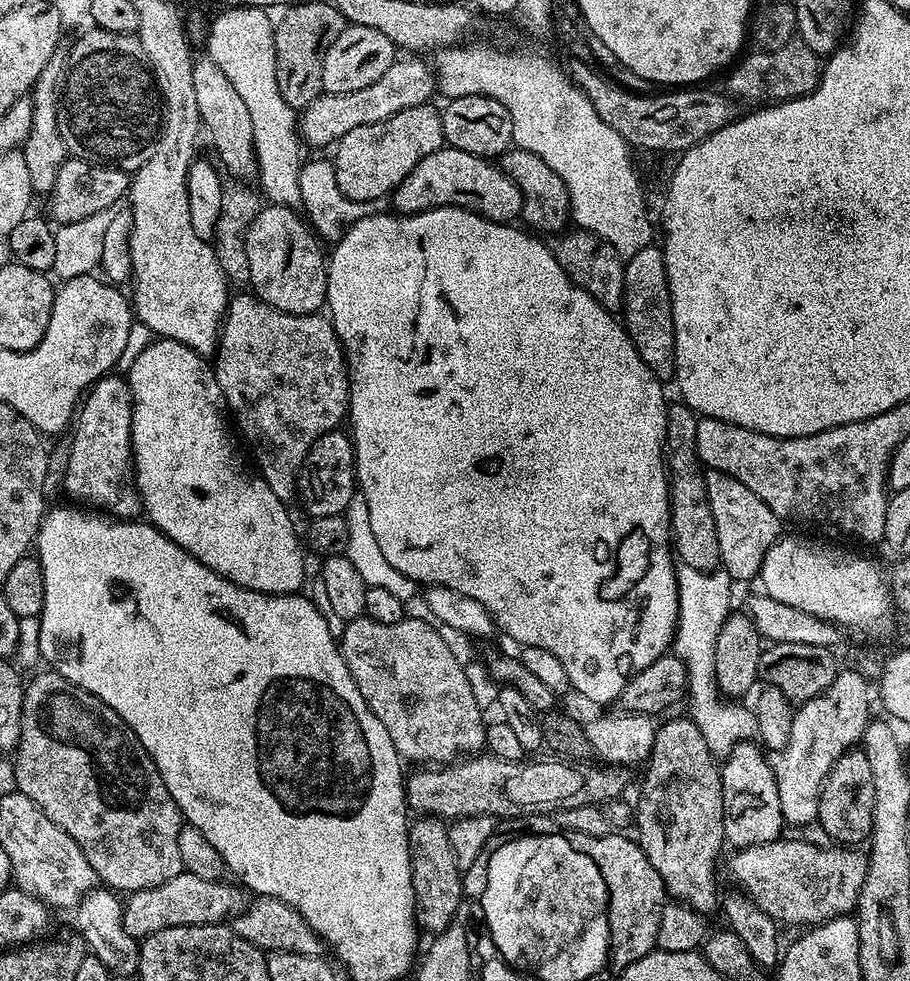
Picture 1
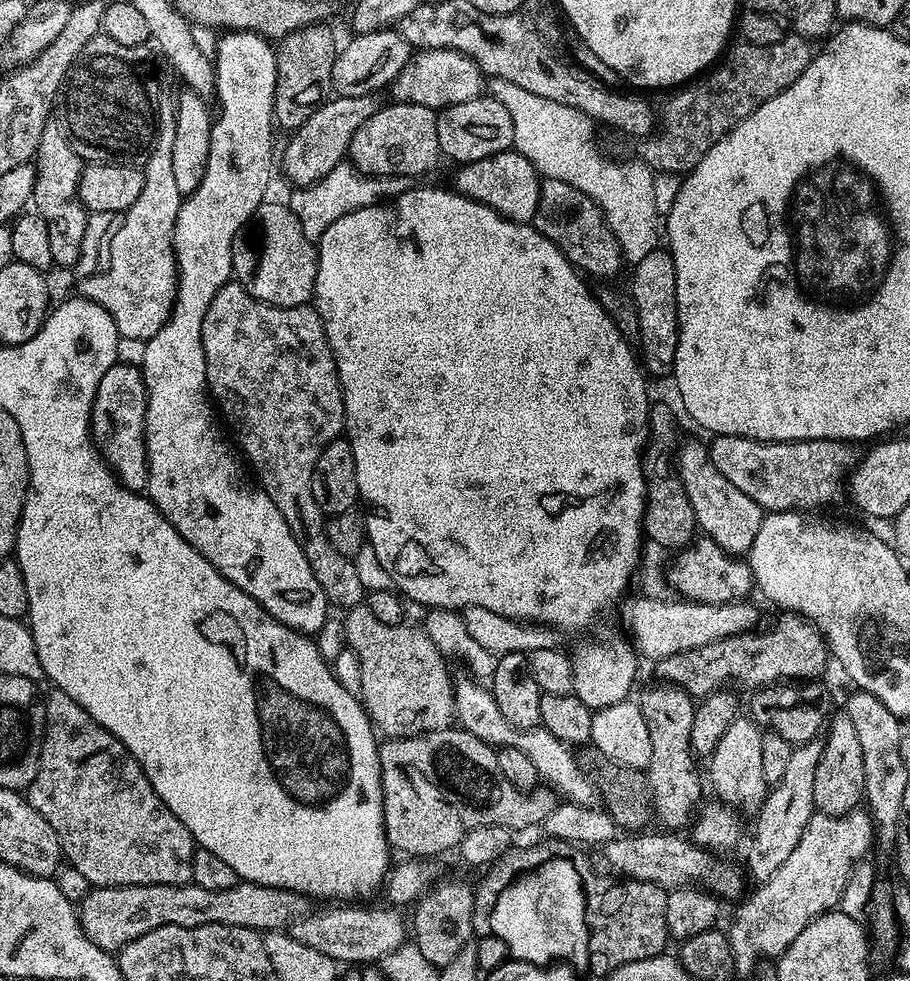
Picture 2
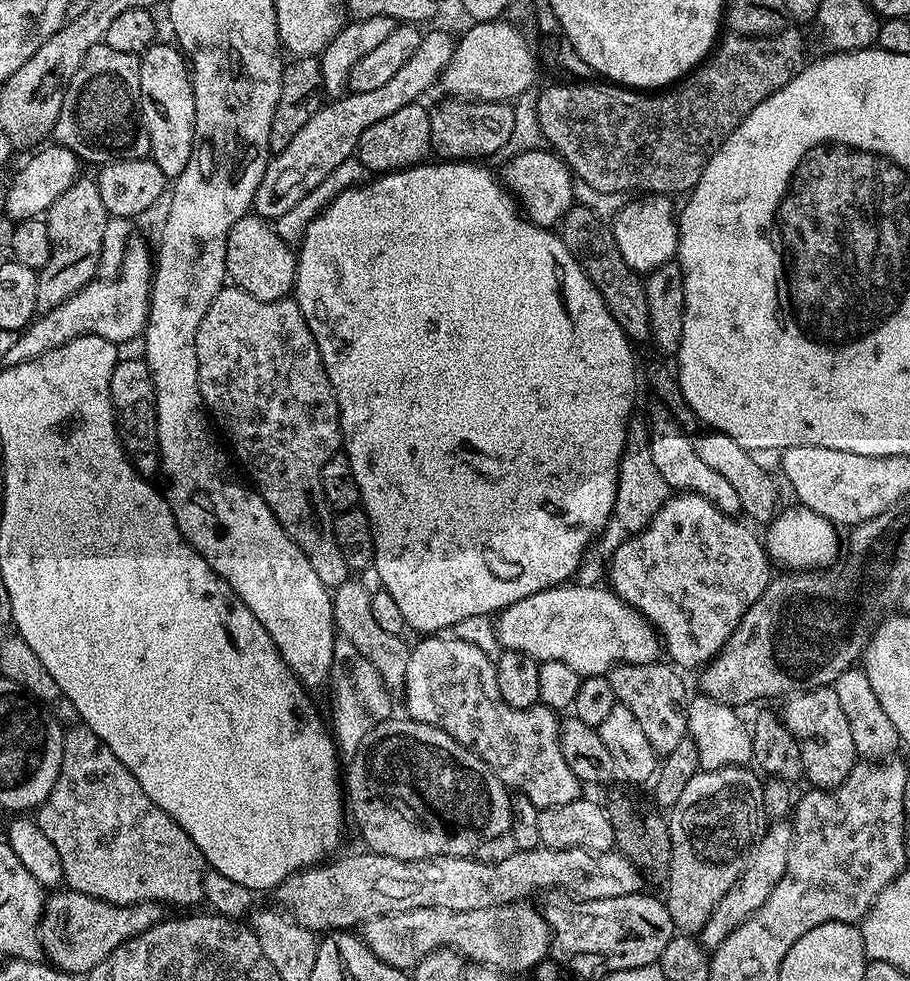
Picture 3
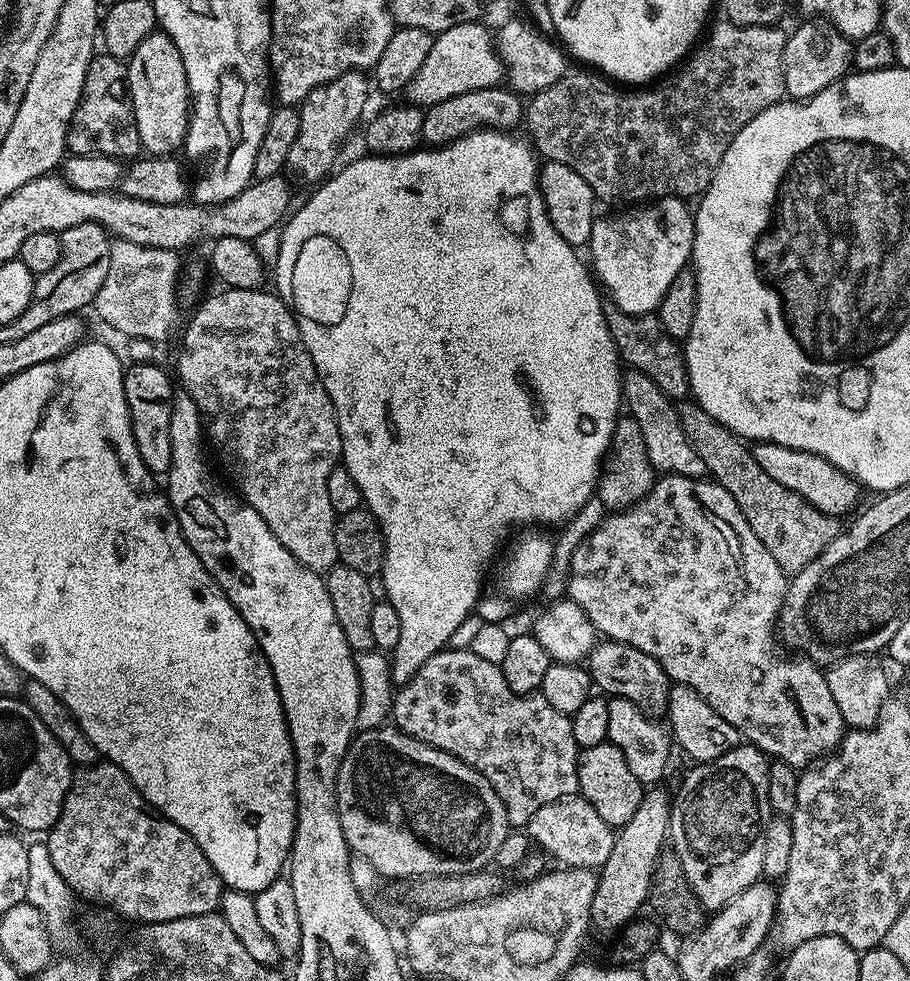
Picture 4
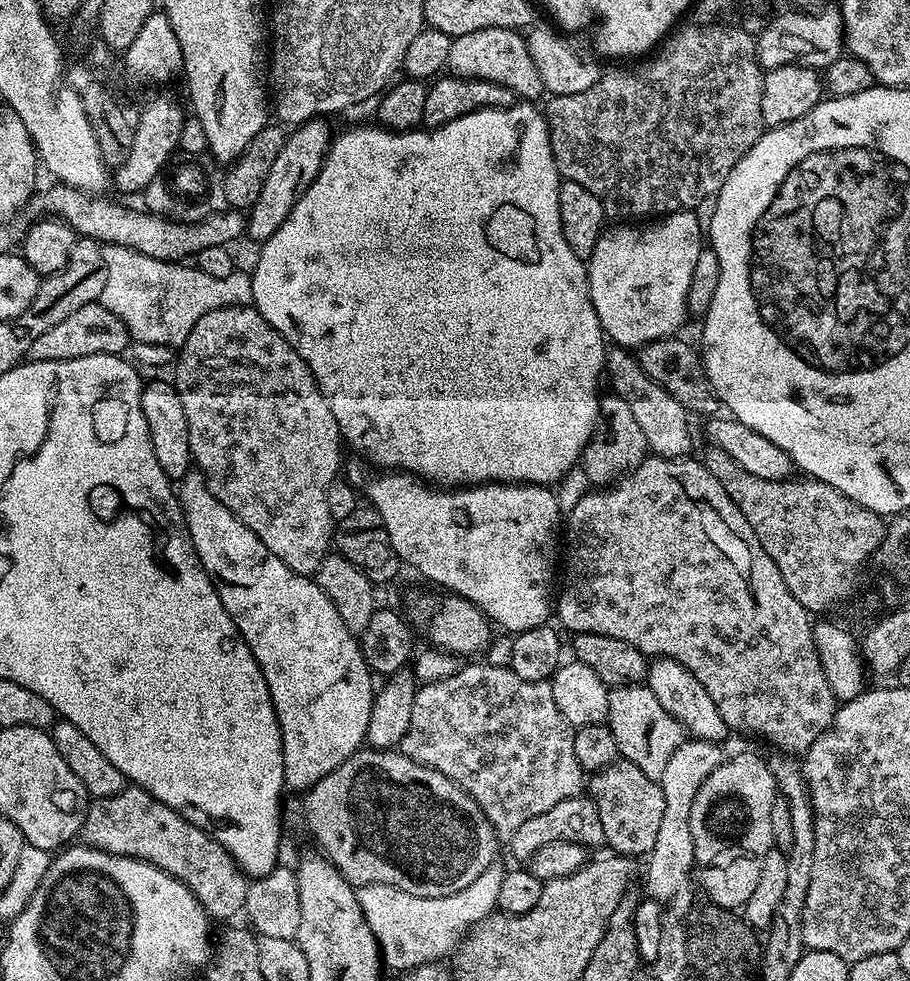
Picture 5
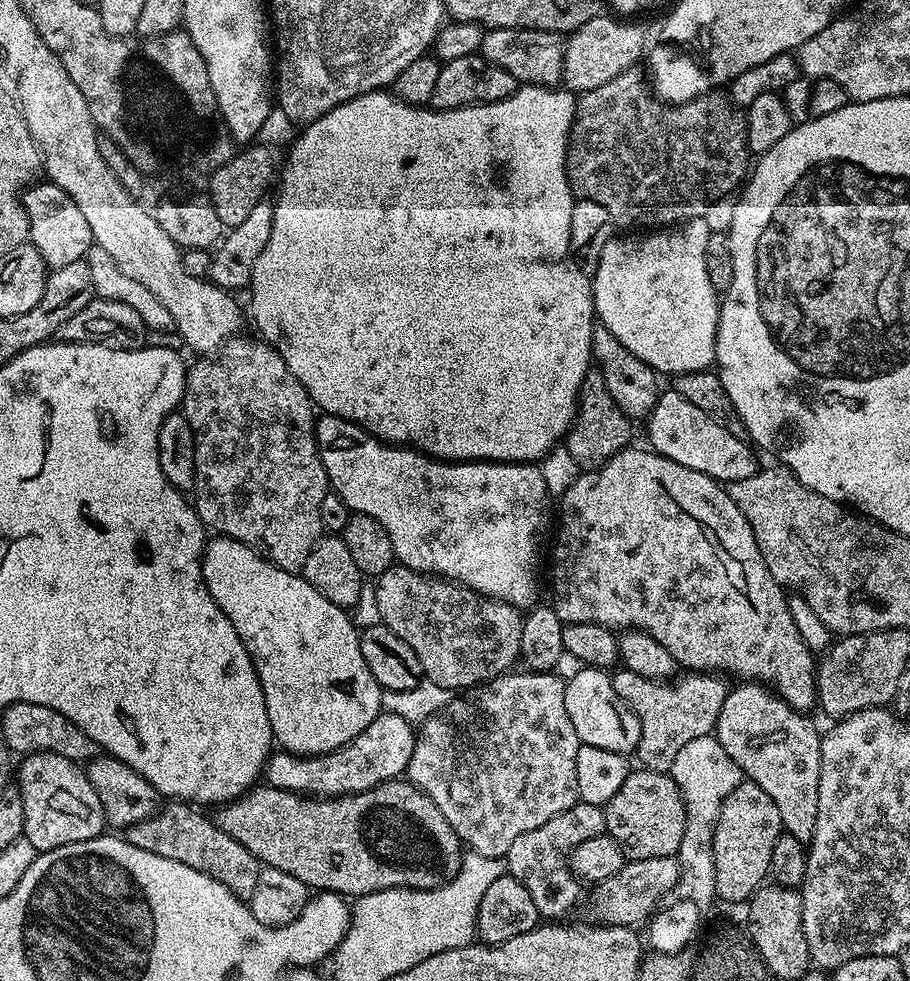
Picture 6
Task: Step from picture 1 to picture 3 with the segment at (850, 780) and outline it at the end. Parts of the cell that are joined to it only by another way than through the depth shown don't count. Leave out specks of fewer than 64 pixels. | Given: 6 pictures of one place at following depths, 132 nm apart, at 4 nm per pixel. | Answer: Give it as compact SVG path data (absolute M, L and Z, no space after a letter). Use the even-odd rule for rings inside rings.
M829 686L815 688L791 697L782 711L784 725L800 744L803 779L809 780L812 788L836 788L858 763L854 738L850 735L850 722L838 702L838 694Z

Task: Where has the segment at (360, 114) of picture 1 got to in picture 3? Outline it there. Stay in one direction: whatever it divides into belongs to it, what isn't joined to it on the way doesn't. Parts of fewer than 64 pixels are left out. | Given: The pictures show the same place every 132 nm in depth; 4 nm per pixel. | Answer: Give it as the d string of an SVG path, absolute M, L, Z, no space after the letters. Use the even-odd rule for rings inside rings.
M501 18L473 23L473 28L466 29L464 37L456 40L456 53L438 81L449 97L512 102L535 82L536 56L523 34L506 21Z

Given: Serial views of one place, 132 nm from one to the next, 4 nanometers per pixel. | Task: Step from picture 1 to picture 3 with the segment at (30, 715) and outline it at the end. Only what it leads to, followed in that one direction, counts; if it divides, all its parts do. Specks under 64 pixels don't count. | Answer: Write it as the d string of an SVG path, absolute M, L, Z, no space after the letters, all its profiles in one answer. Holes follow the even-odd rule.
M83 726L71 728L69 727L64 734L62 766L58 774L58 782L54 782L54 790L50 790L46 802L40 805L34 816L38 827L46 834L46 837L54 842L64 871L63 883L71 891L90 894L90 898L98 898L102 902L110 902L111 904L137 904L153 900L154 903L165 906L177 904L180 910L191 909L188 908L191 904L197 903L199 905L204 899L202 878L206 871L206 861L202 850L198 850L198 846L194 846L190 834L186 830L182 830L182 826L178 826L178 822L174 822L174 818L170 818L170 814L166 814L157 804L150 802L150 798L146 798L146 790L142 790L142 786L138 786L138 778L134 778L134 774L130 774L130 770L126 770L126 766L122 762L118 762L114 750L110 750L110 746L106 746L106 742L102 742L102 738L98 738L98 734L94 734L94 730Z

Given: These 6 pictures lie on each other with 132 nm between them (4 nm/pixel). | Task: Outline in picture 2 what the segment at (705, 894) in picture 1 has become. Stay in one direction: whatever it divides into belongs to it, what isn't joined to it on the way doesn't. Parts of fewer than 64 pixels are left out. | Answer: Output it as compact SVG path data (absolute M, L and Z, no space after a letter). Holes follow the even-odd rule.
M659 687L638 696L642 718L646 718L646 727L650 729L650 762L646 769L648 788L652 791L655 819L661 820L665 829L684 830L693 823L694 813L702 800L702 776L696 773L698 760L690 742L690 726L694 726L696 704L693 697L680 688Z

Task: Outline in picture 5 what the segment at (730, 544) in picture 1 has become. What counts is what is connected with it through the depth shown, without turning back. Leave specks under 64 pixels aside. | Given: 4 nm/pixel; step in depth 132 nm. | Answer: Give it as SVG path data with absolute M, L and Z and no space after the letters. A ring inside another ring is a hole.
M612 346L607 349L604 357L606 380L612 383L611 391L634 414L642 434L646 434L649 453L653 456L665 456L671 460L687 457L692 448L692 428L688 425L690 413L684 409L682 402L670 398L646 370L642 370L639 359L629 349Z

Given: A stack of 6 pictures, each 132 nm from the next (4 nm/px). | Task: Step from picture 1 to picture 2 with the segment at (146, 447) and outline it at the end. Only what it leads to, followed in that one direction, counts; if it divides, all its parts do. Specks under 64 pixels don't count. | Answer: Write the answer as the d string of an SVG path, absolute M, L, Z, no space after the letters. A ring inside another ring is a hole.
M225 32L214 44L214 69L214 100L220 103L220 113L217 111L212 121L206 170L202 182L198 182L189 196L181 199L172 230L172 249L178 273L176 303L158 334L146 341L146 358L142 365L144 385L148 391L148 409L144 419L144 441L148 447L146 492L170 526L174 526L174 530L178 530L178 534L182 534L182 538L186 538L186 542L190 542L190 546L194 546L194 550L214 566L214 570L218 570L218 574L250 594L250 598L259 602L278 622L296 632L316 634L330 613L328 599L326 594L322 594L322 586L318 586L318 578L314 578L314 570L310 570L310 562L306 562L306 554L302 554L302 546L298 546L294 534L290 534L286 518L278 514L278 506L274 506L268 495L253 483L237 449L220 437L212 421L214 408L210 403L206 354L202 346L202 322L206 310L216 291L233 279L232 240L258 205L265 203L264 191L272 180L272 95L276 89L276 48L253 32Z

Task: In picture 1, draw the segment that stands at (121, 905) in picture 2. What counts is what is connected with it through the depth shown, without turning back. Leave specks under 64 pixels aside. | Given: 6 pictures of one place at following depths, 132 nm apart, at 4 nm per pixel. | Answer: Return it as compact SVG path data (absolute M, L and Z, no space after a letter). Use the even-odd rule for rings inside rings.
M182 871L170 882L146 890L131 893L123 901L124 924L129 934L137 938L148 936L170 926L198 926L199 924L222 924L248 911L250 896L239 883L217 882L198 878Z

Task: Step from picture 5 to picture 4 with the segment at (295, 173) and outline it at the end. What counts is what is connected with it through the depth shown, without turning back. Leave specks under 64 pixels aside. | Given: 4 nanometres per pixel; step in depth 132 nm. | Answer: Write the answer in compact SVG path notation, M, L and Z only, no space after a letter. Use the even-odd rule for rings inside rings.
M347 72L346 74L342 74L339 78L336 80L332 80L328 84L323 84L322 87L316 88L311 92L309 96L307 96L300 105L298 105L298 111L300 114L300 125L298 126L298 138L294 138L294 146L290 146L290 158L288 159L287 162L287 167L289 169L293 168L294 171L297 172L298 175L301 176L302 179L304 180L316 180L315 182L320 182L325 179L333 171L334 165L332 163L335 162L336 160L336 155L339 154L340 152L340 147L343 146L344 144L344 139L347 138L348 135L351 134L352 131L355 130L356 128L356 123L359 122L360 120L360 115L363 114L364 112L364 107L367 106L368 104L368 84L370 88L370 80L368 77L367 80L367 75L365 75L364 72Z

